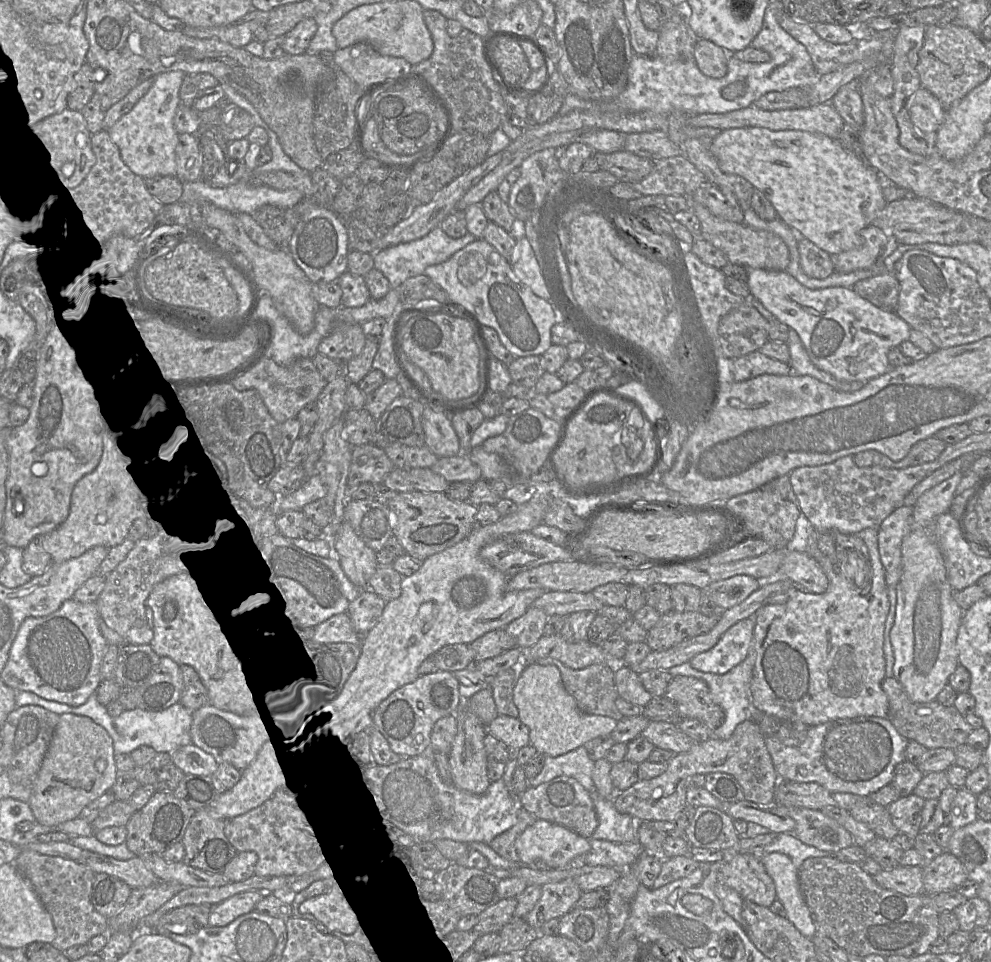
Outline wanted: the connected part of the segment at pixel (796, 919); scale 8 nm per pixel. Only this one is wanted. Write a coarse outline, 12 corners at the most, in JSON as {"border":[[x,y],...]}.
{"border":[[784,853],[763,854],[785,917],[812,939],[816,928],[798,869]]}

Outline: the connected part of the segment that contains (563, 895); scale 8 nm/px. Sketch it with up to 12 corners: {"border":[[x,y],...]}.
{"border":[[571,878],[542,886],[523,918],[540,930],[573,909],[582,893]]}

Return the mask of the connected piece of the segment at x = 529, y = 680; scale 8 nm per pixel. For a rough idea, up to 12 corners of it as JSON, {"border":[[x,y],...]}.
{"border":[[526,665],[518,719],[545,756],[610,735],[613,718],[582,712],[554,665]]}

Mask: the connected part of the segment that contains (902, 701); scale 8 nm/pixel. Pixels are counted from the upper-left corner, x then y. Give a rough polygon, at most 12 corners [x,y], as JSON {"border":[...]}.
{"border":[[884,678],[888,719],[927,749],[955,749],[974,729],[954,706],[912,702]]}

